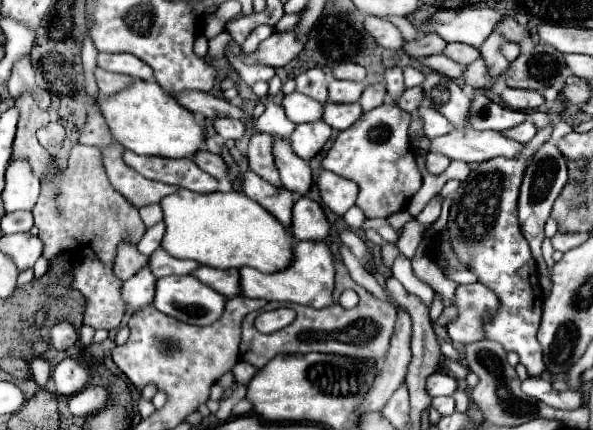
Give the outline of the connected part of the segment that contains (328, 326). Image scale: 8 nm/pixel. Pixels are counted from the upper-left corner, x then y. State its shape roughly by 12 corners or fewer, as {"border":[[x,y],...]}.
{"border":[[334,257],[334,301],[272,335],[242,323],[240,359],[264,367],[280,353],[330,353],[376,365],[394,335],[396,307],[360,287]]}

